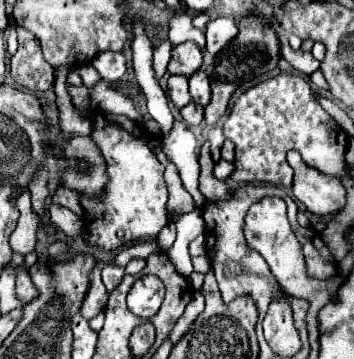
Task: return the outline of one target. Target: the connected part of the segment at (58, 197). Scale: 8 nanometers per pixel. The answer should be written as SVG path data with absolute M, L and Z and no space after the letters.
M61 186L61 188L53 194L53 202L57 202L57 204L61 204L61 206L70 209L75 214L78 214L78 216L83 214L81 202L79 202L79 194L77 194L75 190L69 190L69 188Z

